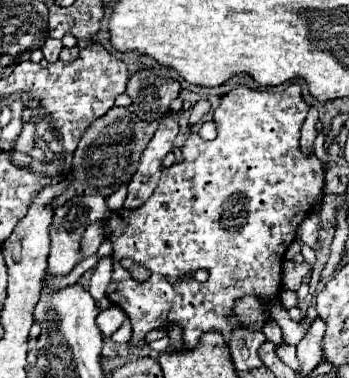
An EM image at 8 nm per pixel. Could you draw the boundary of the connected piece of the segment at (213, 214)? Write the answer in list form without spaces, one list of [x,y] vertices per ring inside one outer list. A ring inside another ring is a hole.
[[[290,84],[284,92],[254,92],[246,86],[238,86],[234,88],[228,96],[224,96],[220,100],[220,106],[214,110],[214,122],[216,122],[216,128],[218,128],[218,136],[216,140],[212,142],[206,142],[202,140],[198,134],[190,134],[188,140],[186,140],[186,146],[182,148],[182,154],[184,154],[184,162],[180,164],[174,164],[170,168],[164,168],[162,170],[162,176],[160,176],[160,182],[154,190],[154,194],[138,208],[138,210],[126,210],[126,208],[120,208],[120,210],[114,210],[110,214],[110,218],[104,222],[104,236],[106,240],[112,242],[112,258],[114,258],[114,274],[112,274],[112,284],[108,286],[106,290],[106,296],[118,306],[122,302],[122,308],[124,312],[128,314],[130,322],[132,322],[132,338],[130,338],[130,344],[132,346],[144,346],[144,336],[158,328],[158,326],[170,326],[170,324],[180,324],[184,328],[184,344],[186,348],[194,348],[200,340],[200,336],[208,330],[218,330],[224,334],[226,340],[230,340],[230,334],[236,326],[240,326],[238,318],[234,316],[234,302],[238,298],[242,298],[244,294],[256,294],[260,296],[264,302],[270,302],[276,298],[276,294],[280,292],[280,274],[282,274],[282,262],[284,262],[284,252],[288,250],[288,246],[294,242],[296,238],[296,230],[300,226],[300,222],[308,216],[308,212],[312,210],[312,204],[316,200],[322,198],[322,190],[324,190],[324,170],[322,170],[322,164],[316,156],[304,156],[300,152],[300,128],[302,128],[302,122],[306,120],[306,114],[308,114],[308,104],[302,100],[300,96],[300,86],[298,84]],[[122,258],[132,258],[136,262],[140,262],[142,266],[150,268],[152,270],[152,276],[150,280],[146,282],[136,282],[128,270],[124,270],[120,266],[120,260]],[[196,270],[208,270],[208,280],[206,282],[196,282],[192,278],[192,272]]]

